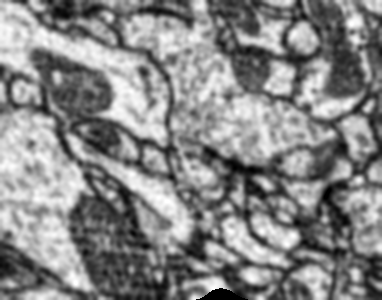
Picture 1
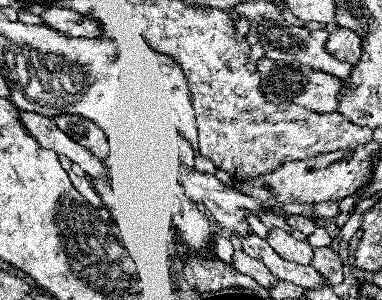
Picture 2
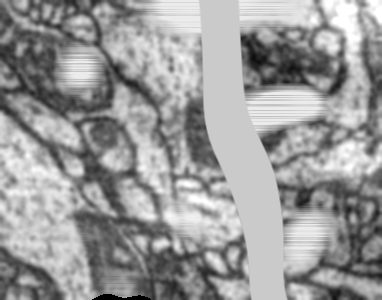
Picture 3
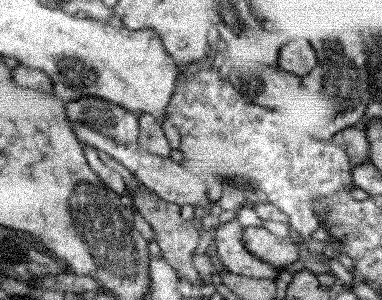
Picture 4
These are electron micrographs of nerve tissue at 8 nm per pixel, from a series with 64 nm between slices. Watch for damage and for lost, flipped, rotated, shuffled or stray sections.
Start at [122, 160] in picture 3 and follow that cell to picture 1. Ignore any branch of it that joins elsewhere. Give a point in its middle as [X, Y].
[118, 142]

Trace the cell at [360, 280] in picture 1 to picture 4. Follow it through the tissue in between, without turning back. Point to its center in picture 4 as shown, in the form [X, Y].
[337, 268]

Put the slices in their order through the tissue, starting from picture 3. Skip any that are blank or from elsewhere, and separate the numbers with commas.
3, 2, 1, 4

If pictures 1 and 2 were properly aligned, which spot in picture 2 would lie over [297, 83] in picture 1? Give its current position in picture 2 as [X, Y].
[343, 90]

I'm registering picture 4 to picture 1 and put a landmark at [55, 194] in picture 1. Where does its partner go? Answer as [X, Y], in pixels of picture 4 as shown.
[56, 178]

